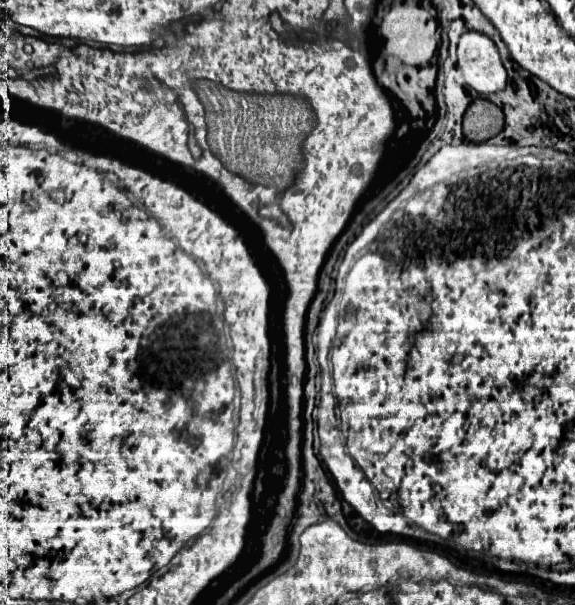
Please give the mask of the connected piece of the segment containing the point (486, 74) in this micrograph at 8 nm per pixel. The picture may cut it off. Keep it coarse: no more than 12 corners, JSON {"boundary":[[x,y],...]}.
{"boundary":[[462,34],[458,64],[478,94],[506,86],[496,44],[486,34]]}

